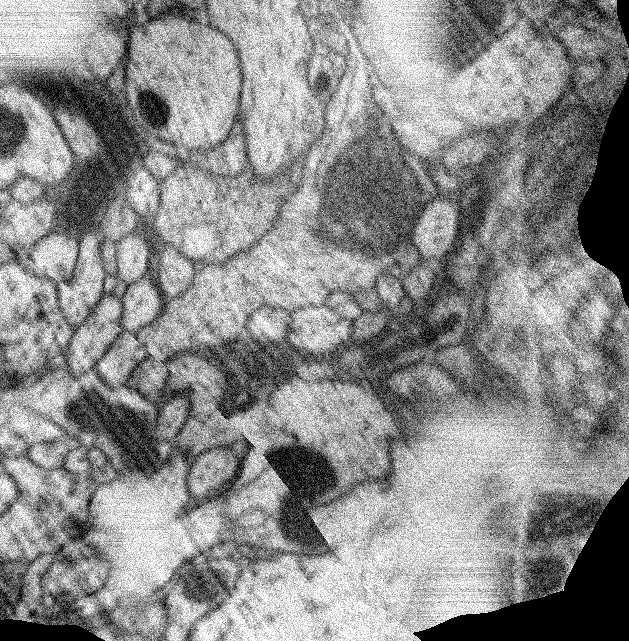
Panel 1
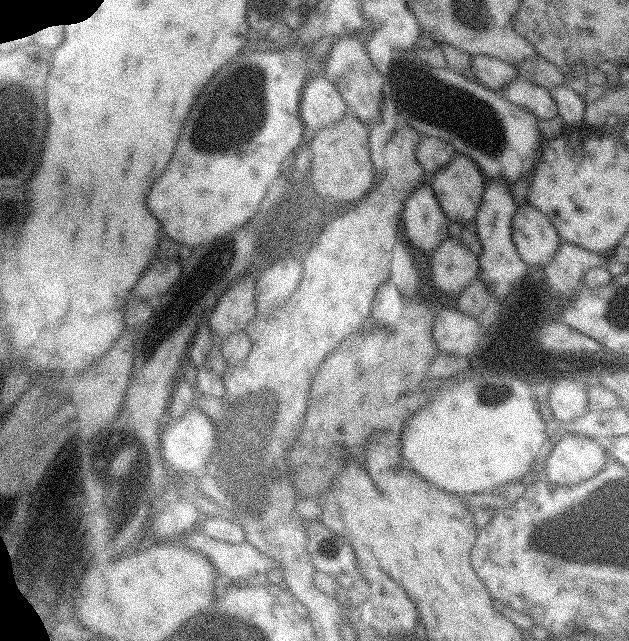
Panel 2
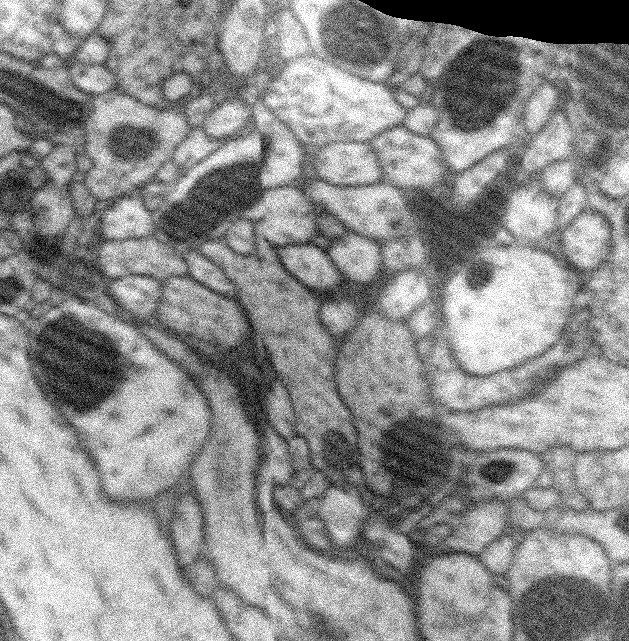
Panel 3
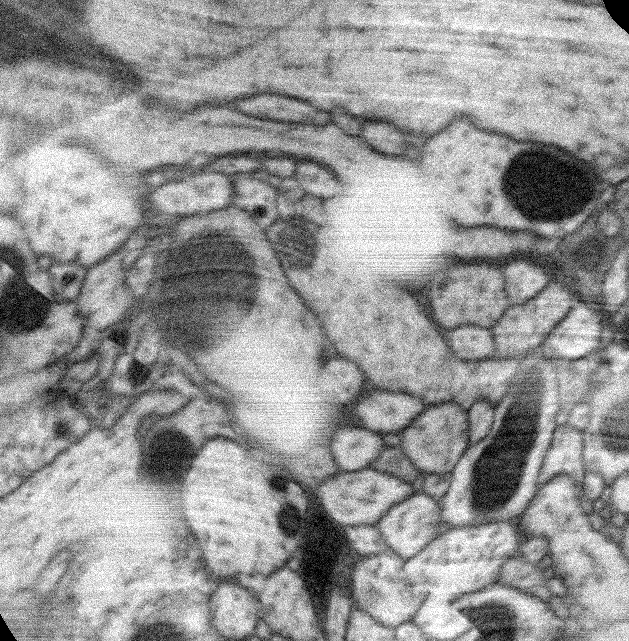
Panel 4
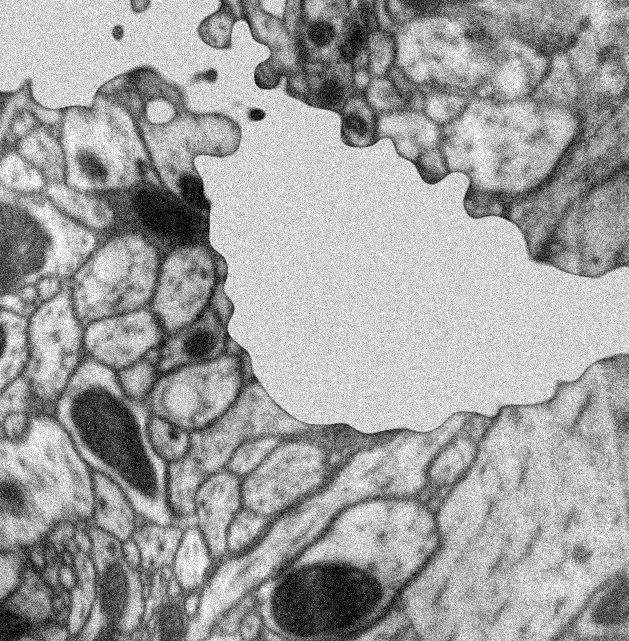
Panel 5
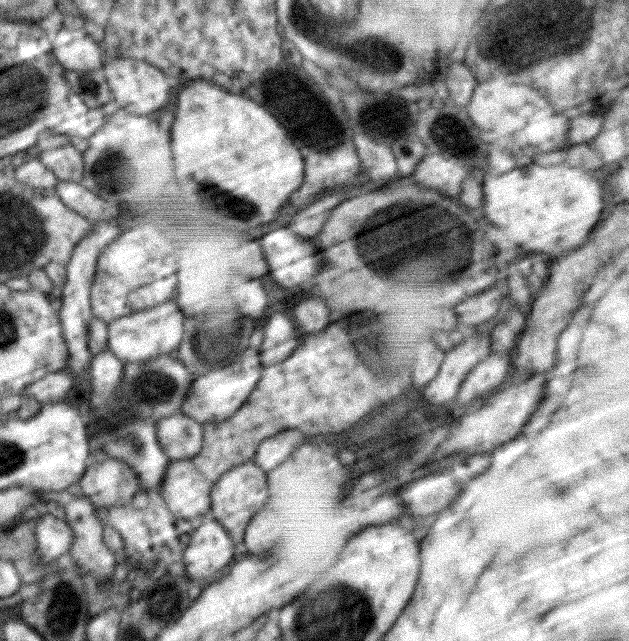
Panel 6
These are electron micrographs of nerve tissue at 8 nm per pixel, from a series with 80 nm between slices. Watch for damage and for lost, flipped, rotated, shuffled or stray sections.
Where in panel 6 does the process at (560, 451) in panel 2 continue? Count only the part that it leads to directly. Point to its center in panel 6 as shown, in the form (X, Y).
(139, 88)

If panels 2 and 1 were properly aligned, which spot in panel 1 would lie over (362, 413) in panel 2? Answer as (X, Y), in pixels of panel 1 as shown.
(223, 194)

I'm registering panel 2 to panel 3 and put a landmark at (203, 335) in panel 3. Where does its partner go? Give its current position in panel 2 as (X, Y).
(314, 171)

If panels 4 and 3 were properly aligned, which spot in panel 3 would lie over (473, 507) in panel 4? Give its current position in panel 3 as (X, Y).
(288, 138)

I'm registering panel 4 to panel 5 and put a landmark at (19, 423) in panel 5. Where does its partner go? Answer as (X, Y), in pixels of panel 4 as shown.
(527, 555)

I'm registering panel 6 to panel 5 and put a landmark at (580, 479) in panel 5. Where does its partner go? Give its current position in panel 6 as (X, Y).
(587, 529)

